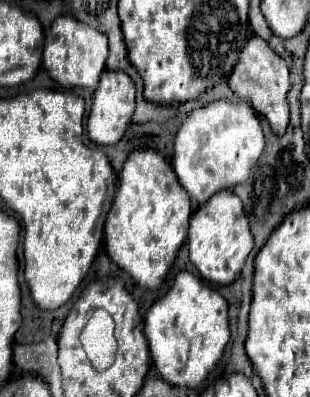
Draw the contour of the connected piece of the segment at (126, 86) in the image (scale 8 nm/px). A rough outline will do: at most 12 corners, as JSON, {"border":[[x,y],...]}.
{"border":[[105,70],[87,118],[91,142],[117,144],[135,112],[135,84]]}

